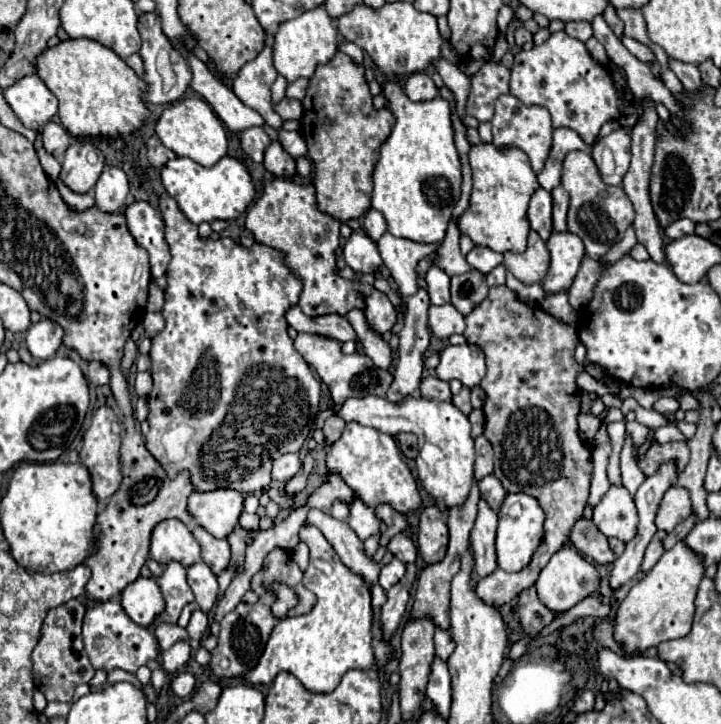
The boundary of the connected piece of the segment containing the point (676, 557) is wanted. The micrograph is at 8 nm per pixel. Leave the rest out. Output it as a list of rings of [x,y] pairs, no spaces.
[[[679,541],[667,553],[663,553],[657,565],[631,587],[631,591],[615,611],[613,637],[621,651],[625,653],[625,657],[633,657],[637,651],[657,647],[661,641],[677,639],[689,633],[695,613],[693,601],[701,579],[703,579],[701,557],[695,555],[683,541]]]

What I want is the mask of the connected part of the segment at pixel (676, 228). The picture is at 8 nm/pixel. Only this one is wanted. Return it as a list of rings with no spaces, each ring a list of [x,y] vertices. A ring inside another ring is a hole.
[[[679,219],[675,223],[671,223],[669,227],[665,227],[665,235],[669,239],[681,239],[685,235],[691,235],[695,231],[695,223],[691,219]]]

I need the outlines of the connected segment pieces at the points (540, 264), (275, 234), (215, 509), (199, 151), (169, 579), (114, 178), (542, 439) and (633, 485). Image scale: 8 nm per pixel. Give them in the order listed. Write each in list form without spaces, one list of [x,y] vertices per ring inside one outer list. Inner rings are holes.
[[[529,233],[529,245],[525,253],[505,253],[503,265],[525,285],[541,283],[549,269],[549,249],[547,243],[535,233]]]
[[[277,177],[265,185],[261,199],[249,209],[245,227],[253,233],[255,243],[279,249],[285,255],[287,269],[303,283],[299,307],[309,317],[327,313],[345,315],[349,309],[363,309],[363,297],[373,291],[369,283],[345,281],[335,273],[335,247],[339,245],[339,221],[321,213],[315,205],[315,187],[297,185],[291,179]],[[357,291],[363,297],[357,297]]]
[[[215,489],[205,493],[193,491],[187,509],[213,537],[225,539],[239,523],[243,497],[235,489]]]
[[[183,97],[171,103],[159,117],[155,133],[159,135],[163,145],[169,147],[175,155],[189,157],[203,167],[213,167],[221,157],[227,155],[227,133],[223,129],[223,123],[207,105],[207,101],[199,97]]]
[[[171,561],[163,567],[163,575],[157,577],[157,585],[163,593],[163,601],[165,601],[165,609],[163,613],[159,613],[159,617],[155,617],[155,621],[149,625],[151,631],[155,631],[157,625],[161,623],[171,623],[175,625],[181,609],[193,601],[193,591],[187,585],[185,579],[185,567],[177,561]]]
[[[105,167],[95,185],[95,203],[107,213],[121,211],[129,193],[127,175],[119,167]]]
[[[507,285],[491,287],[487,299],[479,303],[465,317],[465,325],[467,327],[463,335],[467,343],[475,343],[477,347],[481,347],[487,359],[487,375],[481,381],[481,387],[487,395],[483,403],[483,413],[485,413],[483,435],[489,439],[495,451],[493,475],[501,481],[507,493],[527,493],[535,497],[541,509],[545,511],[545,537],[537,553],[533,555],[531,563],[517,573],[507,573],[503,569],[497,569],[489,577],[477,581],[475,593],[479,593],[483,601],[491,601],[491,605],[501,607],[513,601],[513,597],[517,597],[523,589],[535,585],[541,569],[547,565],[551,555],[565,545],[567,533],[575,523],[575,519],[583,515],[583,507],[589,497],[593,461],[589,449],[577,435],[577,415],[581,405],[577,375],[583,371],[583,367],[575,361],[573,355],[575,355],[575,347],[579,345],[579,335],[573,325],[559,321],[541,307],[531,307],[529,303],[521,301],[519,295]]]
[[[625,433],[625,443],[623,443],[623,449],[621,449],[621,479],[623,479],[623,485],[631,491],[631,495],[645,481],[645,475],[641,473],[641,469],[637,467],[635,459],[633,459],[633,451],[635,449],[633,449],[631,435]]]

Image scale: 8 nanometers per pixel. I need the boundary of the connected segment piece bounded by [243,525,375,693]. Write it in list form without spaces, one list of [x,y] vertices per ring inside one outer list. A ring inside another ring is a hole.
[[[303,525],[299,539],[307,543],[311,551],[303,585],[317,595],[317,605],[307,615],[279,621],[257,665],[243,673],[243,679],[251,685],[269,685],[279,671],[287,671],[307,689],[315,693],[331,693],[349,669],[369,671],[375,665],[371,587],[359,573],[353,573],[335,557],[333,547],[329,547],[317,527]]]

